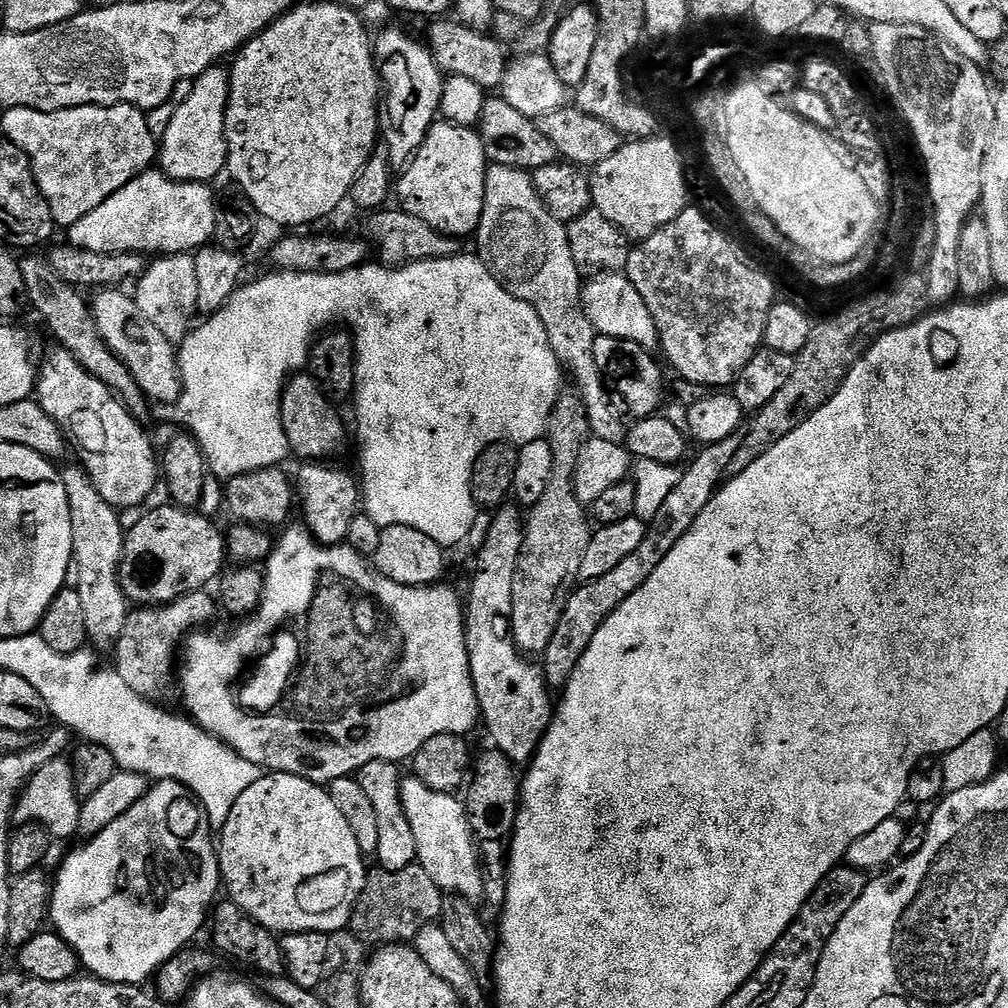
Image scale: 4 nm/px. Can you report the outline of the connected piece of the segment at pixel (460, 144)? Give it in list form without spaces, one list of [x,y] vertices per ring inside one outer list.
[[[437,122],[408,167],[399,173],[394,188],[395,195],[400,195],[399,207],[446,236],[471,237],[482,218],[489,163],[484,153],[484,140],[476,128]]]

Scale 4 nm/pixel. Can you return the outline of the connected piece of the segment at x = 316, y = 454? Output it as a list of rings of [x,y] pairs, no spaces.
[[[296,374],[284,385],[280,399],[282,430],[286,430],[291,455],[304,462],[328,462],[344,448],[344,420],[336,413],[327,392],[311,374]]]

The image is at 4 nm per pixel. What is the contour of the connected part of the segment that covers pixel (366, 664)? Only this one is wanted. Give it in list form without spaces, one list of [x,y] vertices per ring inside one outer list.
[[[303,523],[294,524],[285,527],[279,533],[280,541],[279,538],[275,541],[267,559],[264,593],[256,611],[251,616],[241,619],[237,623],[240,625],[225,640],[222,633],[204,632],[208,630],[196,630],[187,637],[182,648],[182,663],[178,668],[178,688],[180,684],[181,690],[184,691],[184,704],[189,712],[187,715],[199,728],[211,736],[217,736],[240,756],[258,765],[261,770],[294,774],[313,780],[321,786],[327,786],[338,778],[359,772],[360,768],[371,760],[411,761],[416,752],[422,750],[422,746],[426,746],[430,738],[438,738],[438,734],[467,737],[468,731],[478,724],[481,715],[480,703],[470,674],[470,658],[464,637],[466,608],[462,603],[461,594],[459,596],[454,589],[447,588],[447,583],[444,582],[422,588],[411,588],[394,582],[382,575],[369,557],[358,554],[358,550],[349,548],[347,543],[327,546],[319,544]]]

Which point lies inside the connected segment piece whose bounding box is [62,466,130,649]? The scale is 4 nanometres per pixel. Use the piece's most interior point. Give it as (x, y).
(97, 537)

